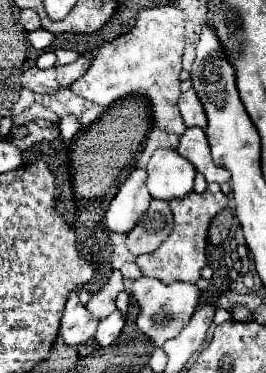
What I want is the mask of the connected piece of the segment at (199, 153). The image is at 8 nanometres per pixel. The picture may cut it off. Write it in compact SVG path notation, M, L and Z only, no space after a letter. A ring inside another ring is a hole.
M188 127L186 133L180 137L178 153L194 163L194 169L206 177L208 183L226 183L230 181L230 171L224 167L214 165L206 135L200 127Z

